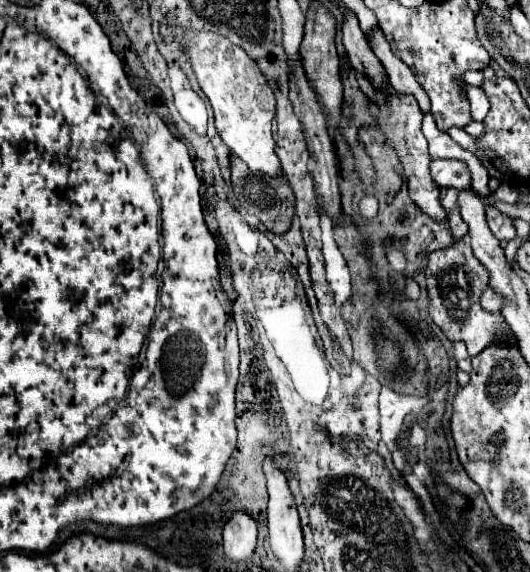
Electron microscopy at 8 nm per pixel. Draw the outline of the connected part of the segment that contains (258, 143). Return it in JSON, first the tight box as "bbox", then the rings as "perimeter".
{"bbox":[185,31,281,177],"perimeter":[[[185,31],[185,43],[199,87],[203,89],[215,111],[215,127],[221,139],[239,159],[247,163],[251,171],[261,171],[267,177],[281,177],[281,161],[275,155],[275,141],[271,137],[275,99],[257,63],[253,63],[253,59],[249,59],[245,51],[229,43],[229,39],[219,35]]]}

